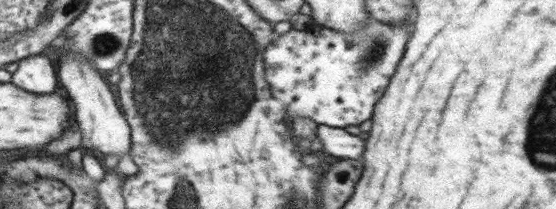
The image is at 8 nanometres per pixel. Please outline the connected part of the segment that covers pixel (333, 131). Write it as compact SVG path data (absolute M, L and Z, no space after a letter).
M319 125L316 136L321 139L321 152L327 156L335 156L333 160L362 158L365 152L366 140L359 135L349 134L344 128Z

